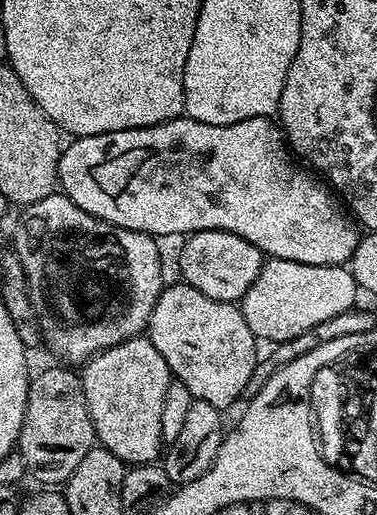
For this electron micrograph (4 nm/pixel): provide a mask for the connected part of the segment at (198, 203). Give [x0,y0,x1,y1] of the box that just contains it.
[57,116,359,266]

